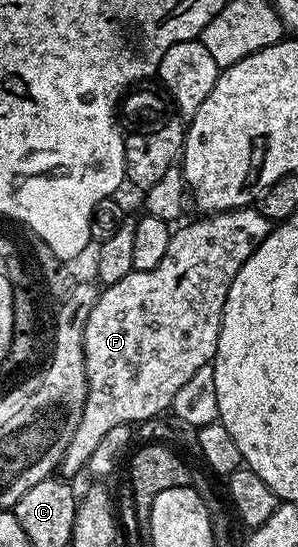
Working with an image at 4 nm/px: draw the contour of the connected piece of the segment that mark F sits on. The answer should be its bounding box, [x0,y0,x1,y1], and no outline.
[58,207,273,479]

